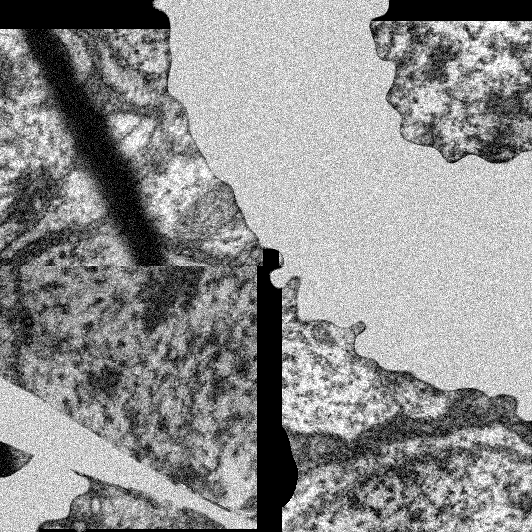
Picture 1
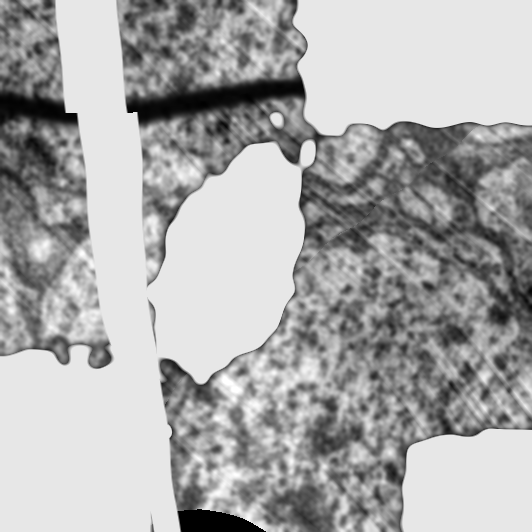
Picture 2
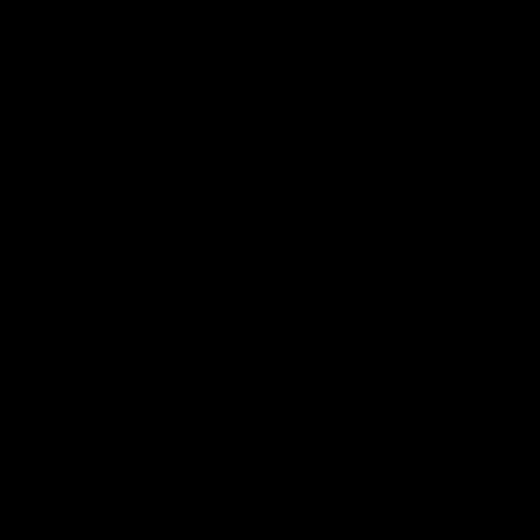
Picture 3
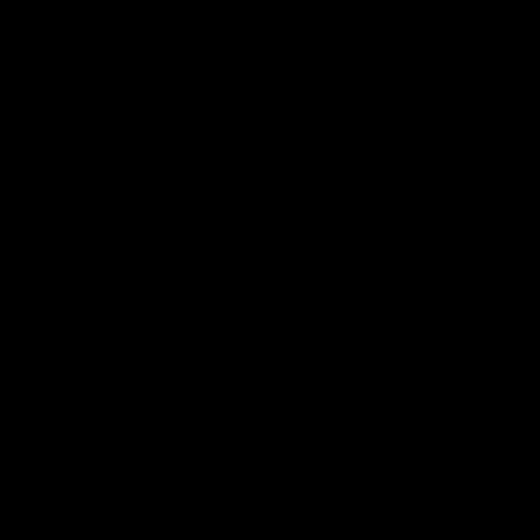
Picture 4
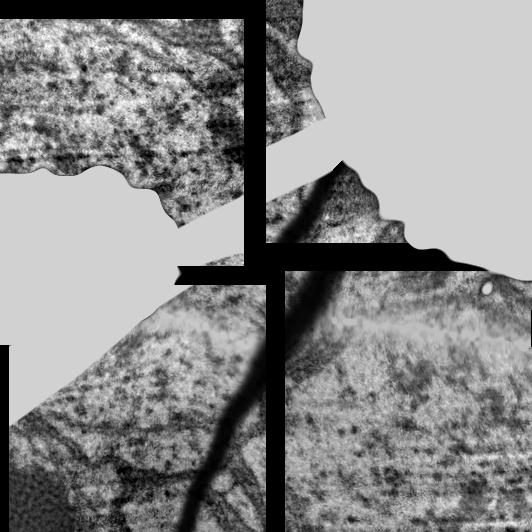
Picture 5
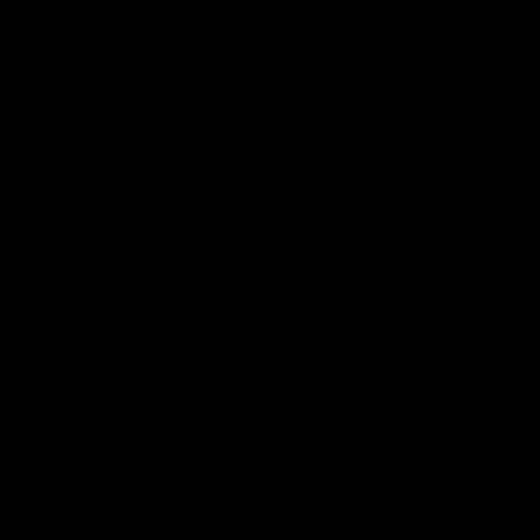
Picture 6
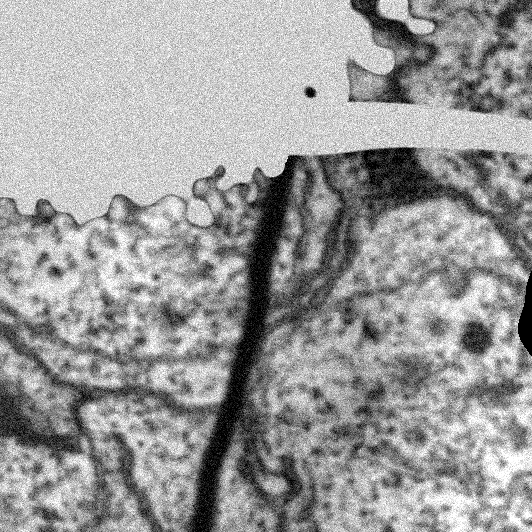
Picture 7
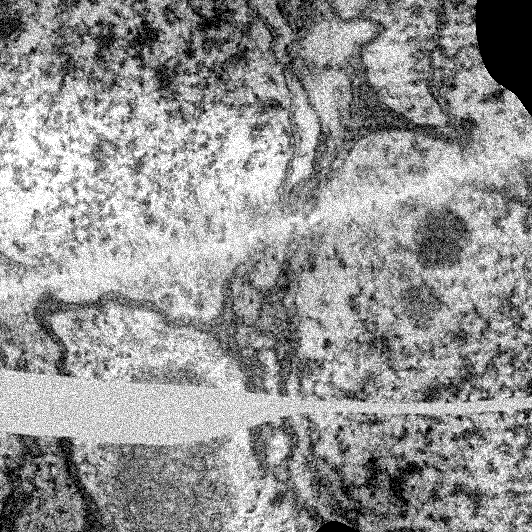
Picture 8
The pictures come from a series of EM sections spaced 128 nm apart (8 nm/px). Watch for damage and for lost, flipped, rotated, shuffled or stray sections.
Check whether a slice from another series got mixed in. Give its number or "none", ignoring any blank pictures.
none

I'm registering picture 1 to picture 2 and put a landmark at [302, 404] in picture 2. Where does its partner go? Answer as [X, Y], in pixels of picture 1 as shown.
[130, 311]

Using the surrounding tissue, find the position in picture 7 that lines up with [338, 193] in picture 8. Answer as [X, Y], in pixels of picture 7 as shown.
[355, 270]

